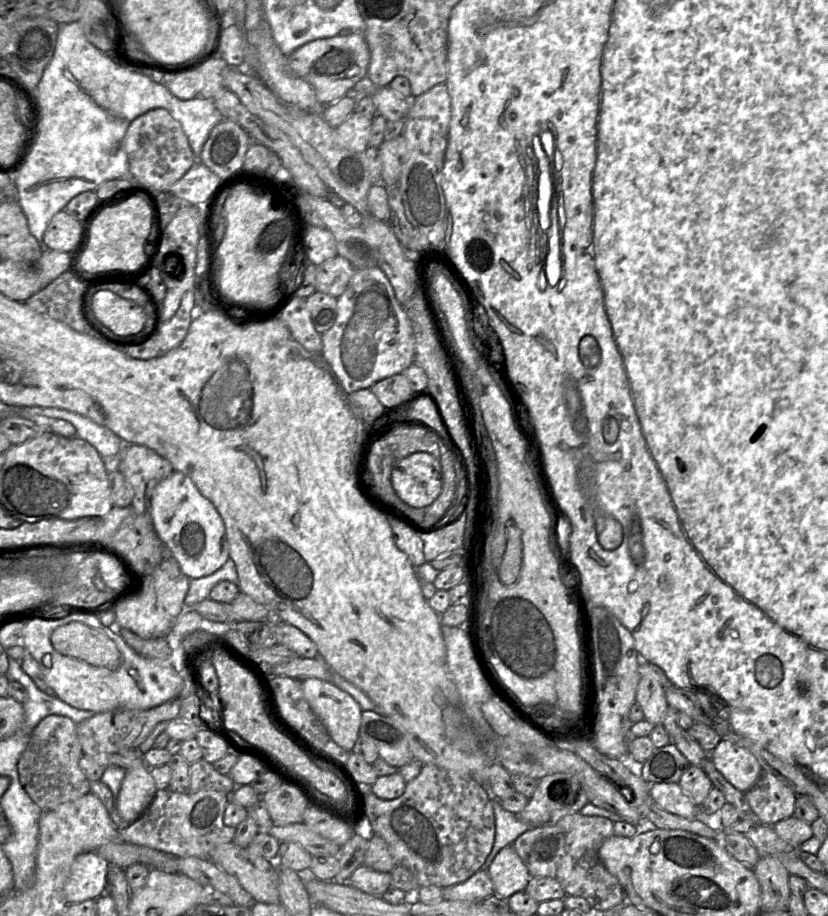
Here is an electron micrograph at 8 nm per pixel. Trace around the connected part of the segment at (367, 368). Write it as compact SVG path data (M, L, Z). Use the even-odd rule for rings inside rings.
M378 266L355 270L346 290L337 298L335 323L321 335L321 354L347 394L370 389L384 378L403 373L414 363L411 322Z

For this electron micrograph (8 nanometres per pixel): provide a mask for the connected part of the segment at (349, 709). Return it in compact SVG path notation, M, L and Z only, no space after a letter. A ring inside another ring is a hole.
M307 678L300 683L305 699L330 737L340 747L352 751L362 713L358 702L330 681Z

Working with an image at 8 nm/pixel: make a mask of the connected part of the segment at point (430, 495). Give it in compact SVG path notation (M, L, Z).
M426 452L401 459L392 469L391 481L397 495L413 507L432 504L443 487L440 463Z

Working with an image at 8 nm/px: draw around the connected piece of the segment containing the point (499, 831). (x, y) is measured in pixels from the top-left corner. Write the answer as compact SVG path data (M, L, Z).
M481 782L489 799L492 802L495 816L495 841L482 869L488 871L497 853L504 847L512 845L513 842L531 827L520 819L517 814L505 810L498 799L493 797L491 787L487 782Z

